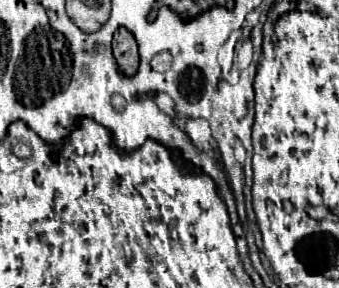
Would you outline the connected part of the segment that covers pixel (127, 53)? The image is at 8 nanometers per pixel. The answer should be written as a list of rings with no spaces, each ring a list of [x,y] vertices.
[[[119,28],[113,34],[113,54],[121,66],[121,72],[133,76],[139,68],[139,52],[133,34],[127,28]]]

